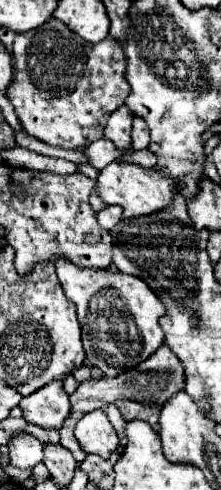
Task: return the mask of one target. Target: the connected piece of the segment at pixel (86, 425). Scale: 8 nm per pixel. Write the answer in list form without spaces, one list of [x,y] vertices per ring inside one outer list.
[[[92,410],[84,414],[78,420],[74,434],[82,450],[86,450],[88,454],[98,454],[102,458],[108,458],[110,452],[120,446],[120,438],[102,410]]]

